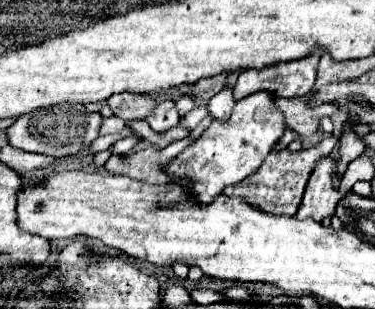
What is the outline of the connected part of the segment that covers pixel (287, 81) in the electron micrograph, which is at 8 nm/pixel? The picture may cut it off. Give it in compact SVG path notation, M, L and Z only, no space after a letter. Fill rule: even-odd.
M317 48L309 56L293 62L265 66L261 70L247 68L239 72L239 80L235 84L235 98L241 100L259 90L271 90L279 98L293 98L309 94L315 84L317 64L323 48Z

